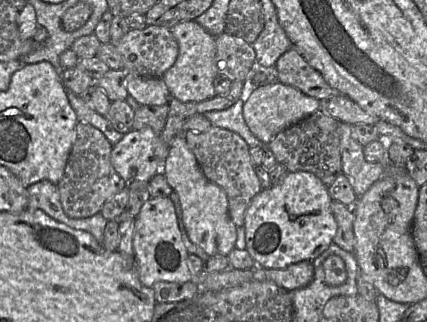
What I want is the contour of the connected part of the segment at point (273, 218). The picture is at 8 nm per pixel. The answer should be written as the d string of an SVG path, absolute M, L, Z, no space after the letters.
M306 171L288 172L277 184L262 189L256 194L245 214L246 250L257 266L283 269L301 261L313 261L333 242L337 223L331 210L332 198L328 187L313 173Z

